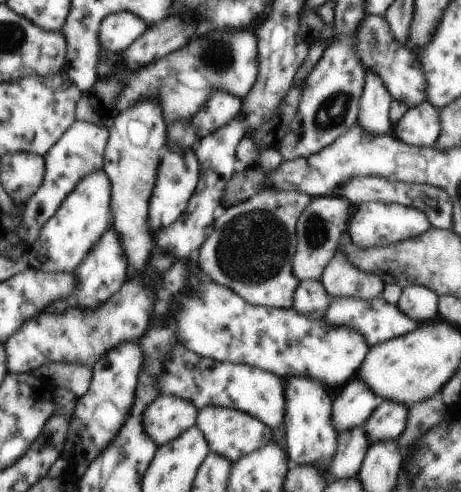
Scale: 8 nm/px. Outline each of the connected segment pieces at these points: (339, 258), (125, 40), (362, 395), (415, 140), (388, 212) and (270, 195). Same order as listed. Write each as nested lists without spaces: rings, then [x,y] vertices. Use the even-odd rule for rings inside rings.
[[[343,244],[337,247],[334,258],[325,266],[324,272],[321,274],[320,282],[324,285],[326,292],[332,297],[352,297],[360,300],[372,300],[380,297],[384,290],[385,283],[375,274],[362,272],[359,268],[351,265],[347,257],[343,254],[341,248]]]
[[[130,12],[110,14],[110,16],[104,16],[99,24],[99,44],[108,51],[122,52],[136,38],[140,38],[144,30],[146,30],[146,24]]]
[[[358,378],[349,380],[346,386],[342,386],[342,392],[334,396],[331,406],[331,419],[336,432],[341,435],[354,427],[362,427],[379,402],[367,384]]]
[[[428,101],[417,104],[392,128],[403,143],[413,147],[431,147],[441,131],[440,111]]]
[[[368,201],[358,206],[354,218],[349,220],[348,234],[357,247],[383,247],[400,243],[406,239],[415,239],[431,227],[424,211],[414,207],[405,207],[396,203]]]
[[[265,185],[252,198],[217,212],[207,239],[195,255],[204,276],[232,289],[249,305],[293,308],[296,289],[301,283],[293,273],[299,216],[313,197],[298,191],[274,190]]]

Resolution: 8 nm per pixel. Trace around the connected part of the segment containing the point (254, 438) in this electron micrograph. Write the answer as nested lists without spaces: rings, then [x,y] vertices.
[[[212,406],[199,410],[196,426],[204,433],[209,450],[232,463],[267,445],[273,438],[272,429],[257,418],[226,407]]]

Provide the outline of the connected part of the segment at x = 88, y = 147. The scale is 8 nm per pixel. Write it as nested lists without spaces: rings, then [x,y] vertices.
[[[75,121],[62,134],[50,150],[43,156],[45,175],[43,183],[36,192],[23,203],[23,215],[18,228],[18,236],[26,246],[38,238],[40,229],[56,214],[63,200],[75,189],[87,174],[103,168],[103,154],[109,139],[109,130],[92,122]]]

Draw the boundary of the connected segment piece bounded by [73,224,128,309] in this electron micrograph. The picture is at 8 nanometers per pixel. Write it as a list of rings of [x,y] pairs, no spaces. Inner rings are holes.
[[[111,224],[109,230],[100,237],[96,248],[88,252],[80,266],[73,270],[73,273],[78,278],[78,286],[80,286],[77,288],[78,298],[76,300],[78,300],[78,304],[76,305],[86,309],[90,306],[93,309],[106,303],[108,299],[114,296],[114,292],[118,292],[120,286],[128,280],[127,260],[123,254],[119,236],[111,228]]]

